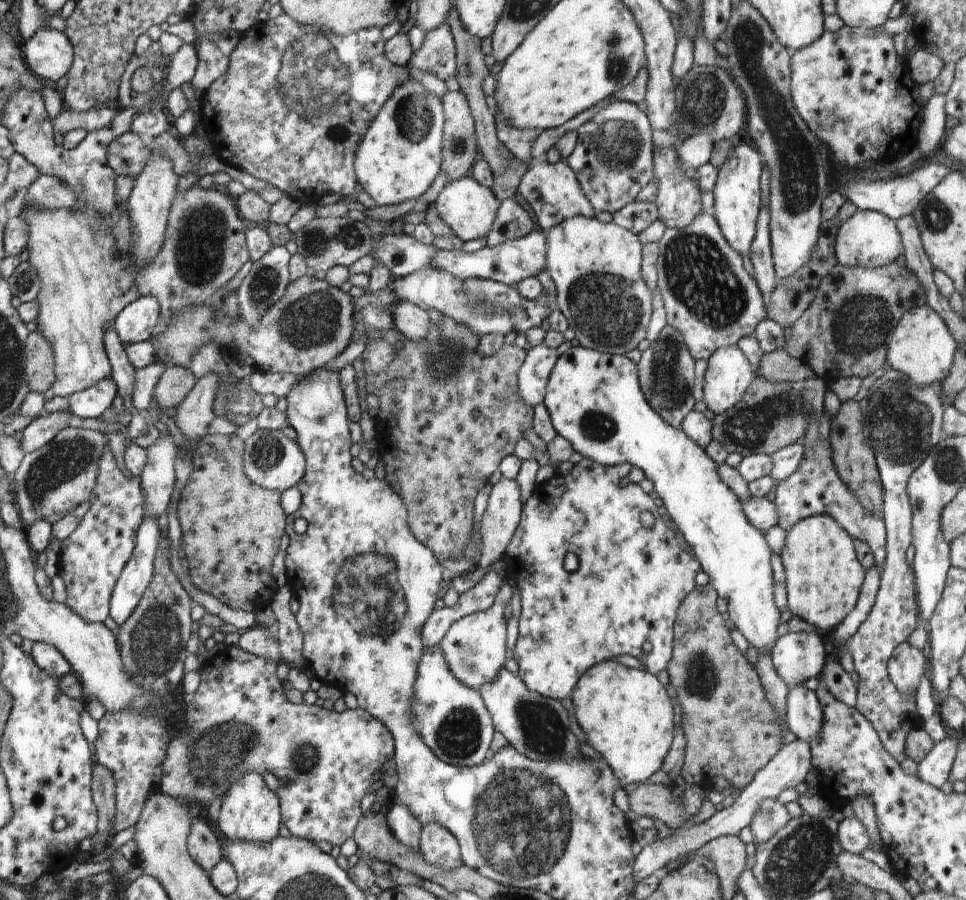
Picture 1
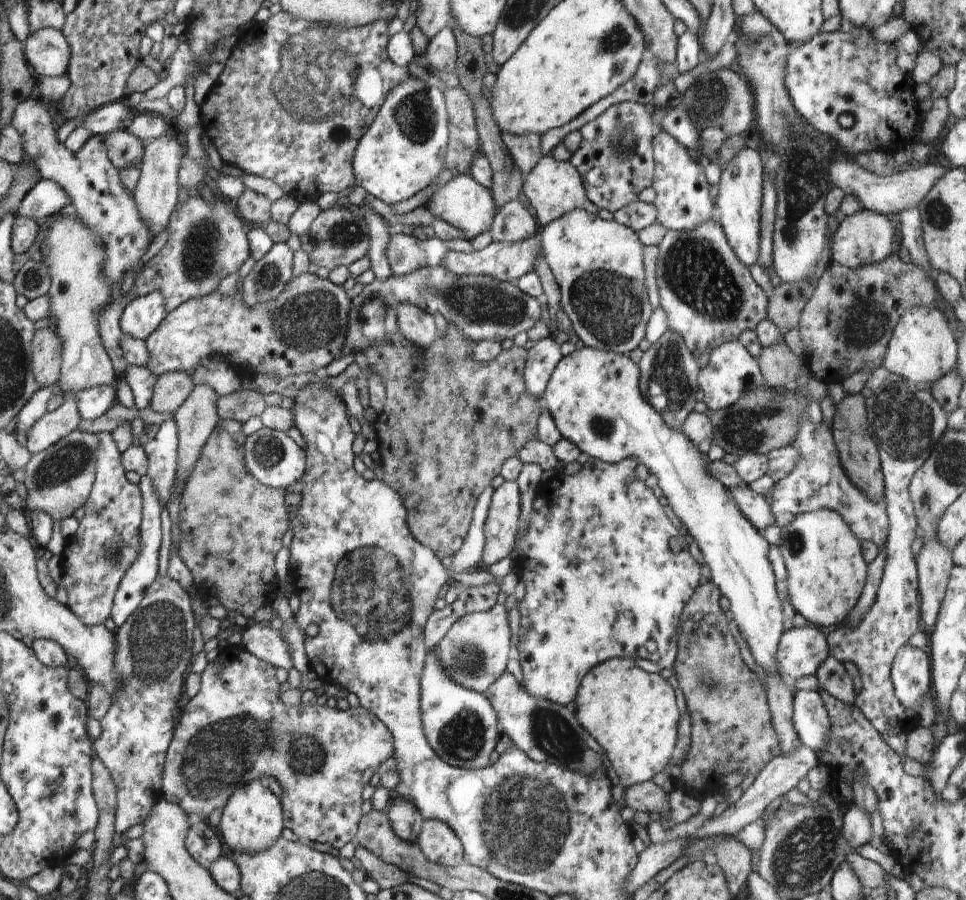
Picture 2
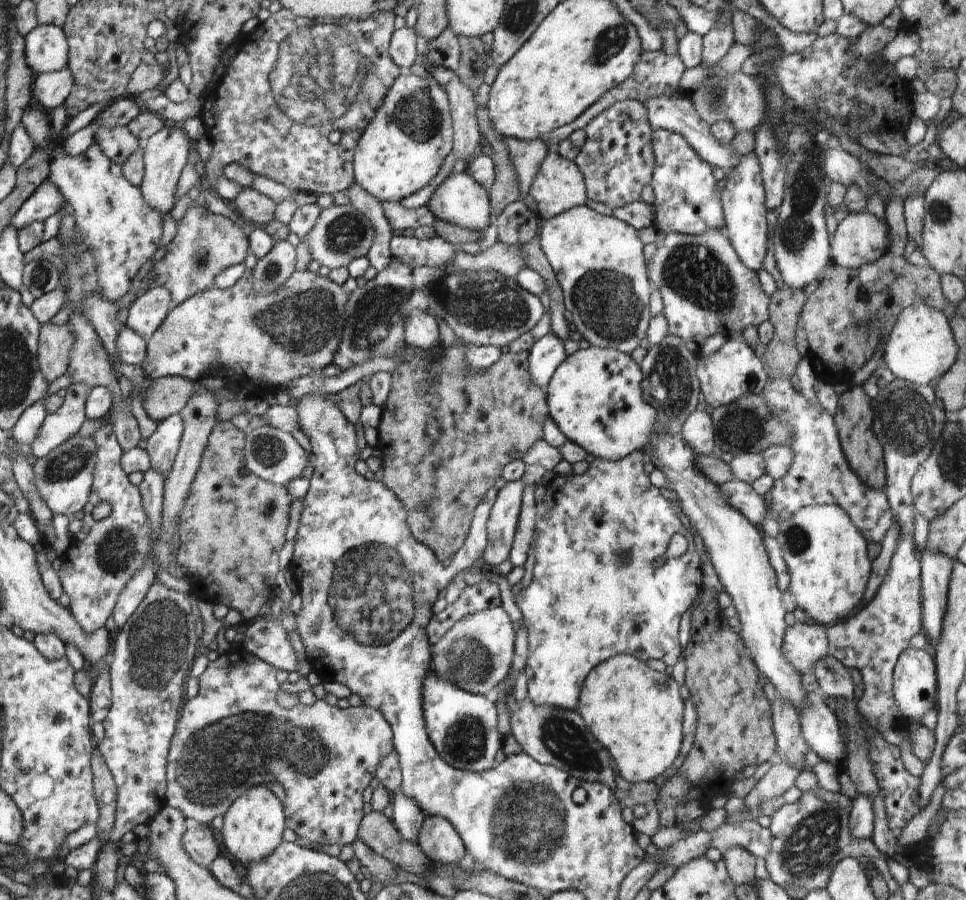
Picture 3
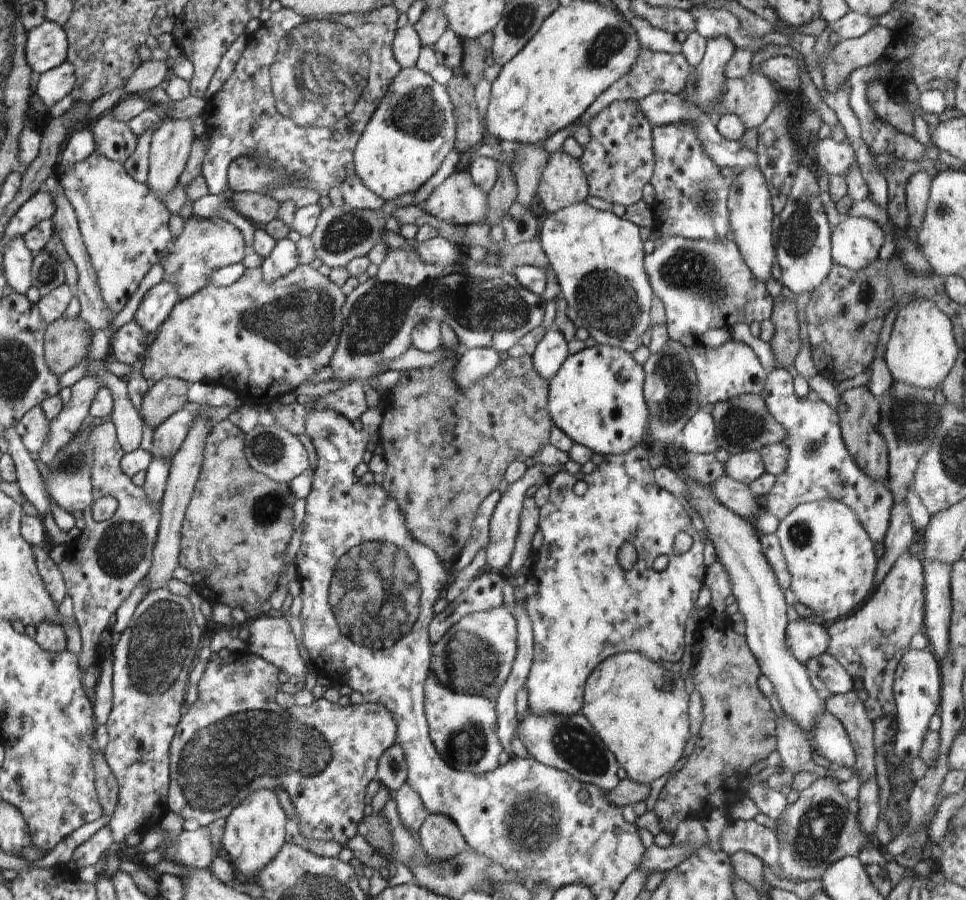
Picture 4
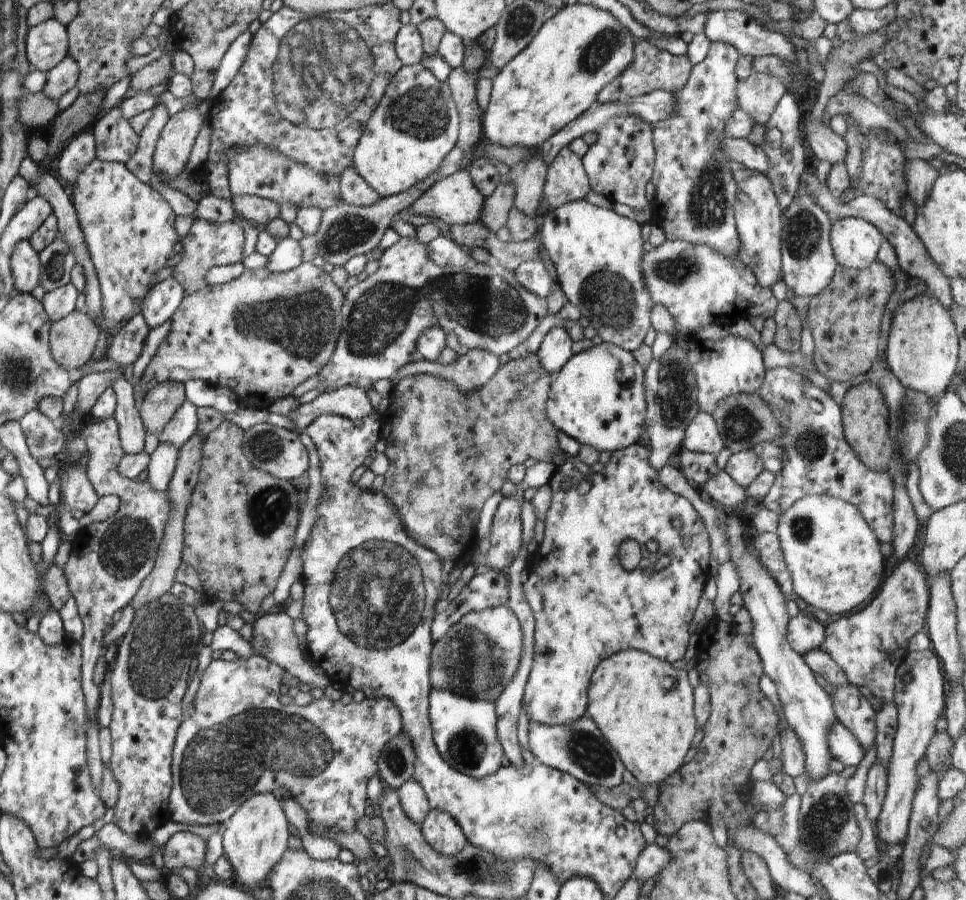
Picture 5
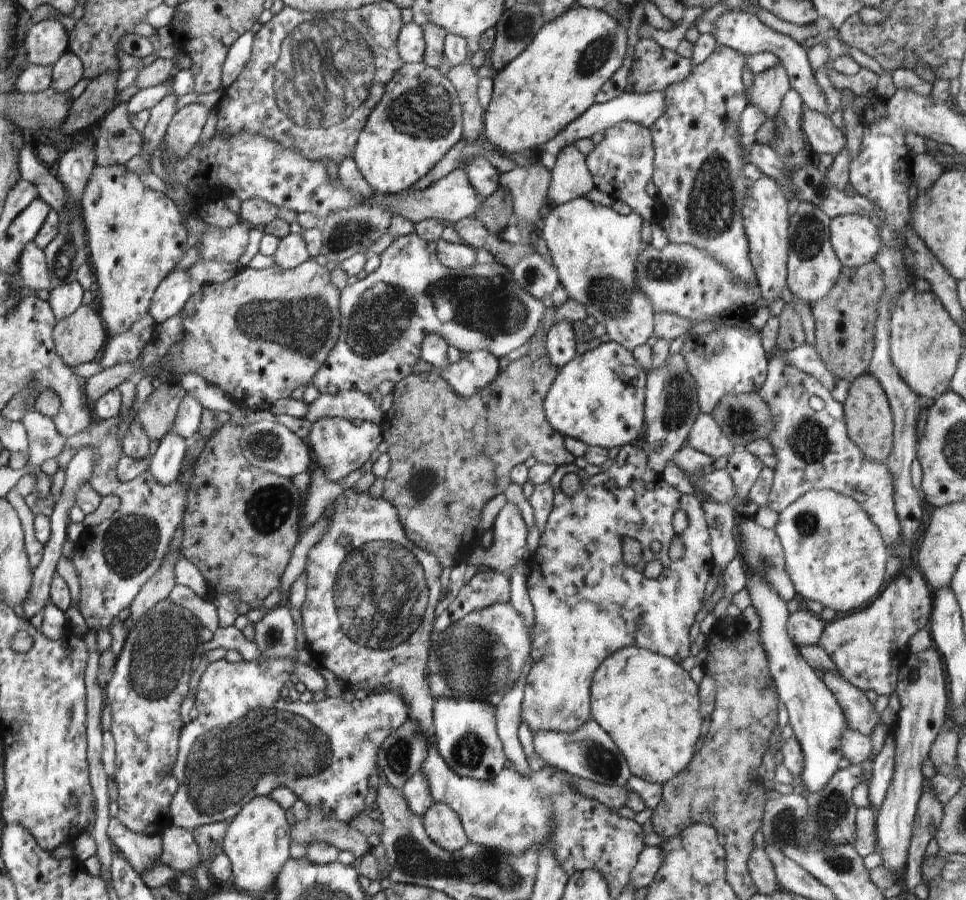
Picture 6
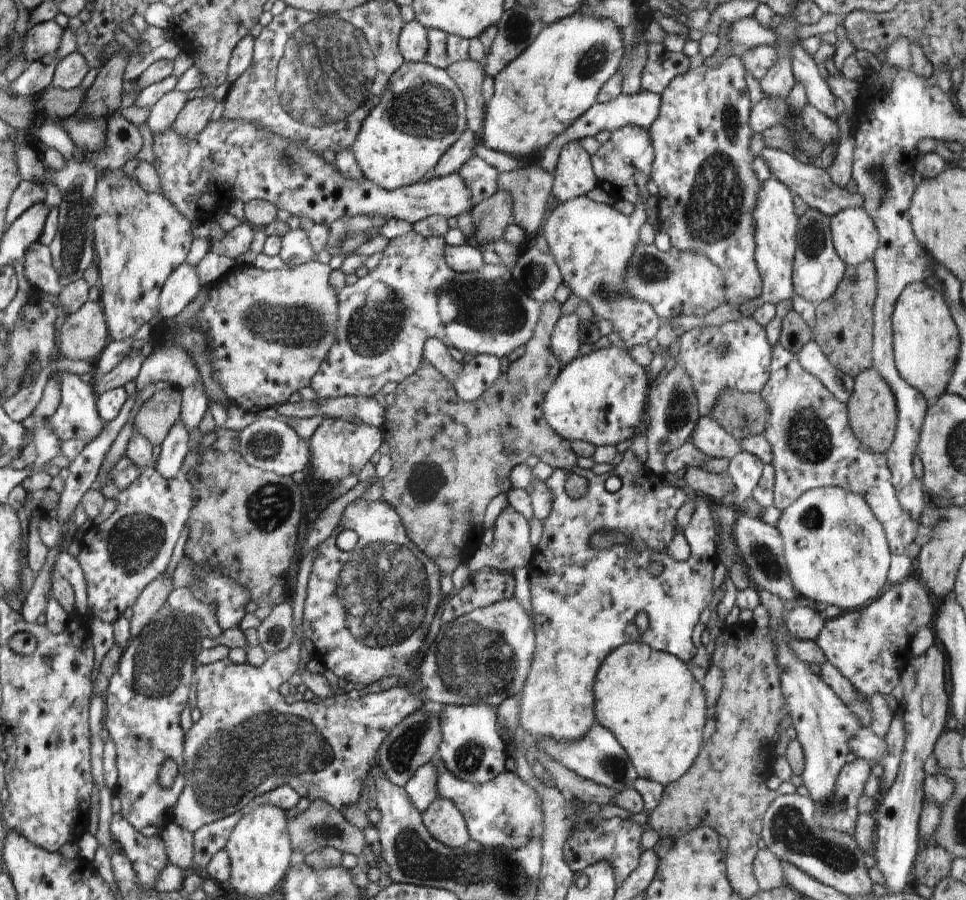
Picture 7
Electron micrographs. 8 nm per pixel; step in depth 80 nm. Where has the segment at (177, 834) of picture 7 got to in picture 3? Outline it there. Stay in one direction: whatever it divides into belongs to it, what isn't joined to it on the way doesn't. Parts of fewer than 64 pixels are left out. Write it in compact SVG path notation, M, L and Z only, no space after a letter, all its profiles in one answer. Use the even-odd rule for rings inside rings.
M198 825L185 830L181 838L184 850L190 858L201 867L209 868L212 861L219 855L218 844L212 835L211 825Z

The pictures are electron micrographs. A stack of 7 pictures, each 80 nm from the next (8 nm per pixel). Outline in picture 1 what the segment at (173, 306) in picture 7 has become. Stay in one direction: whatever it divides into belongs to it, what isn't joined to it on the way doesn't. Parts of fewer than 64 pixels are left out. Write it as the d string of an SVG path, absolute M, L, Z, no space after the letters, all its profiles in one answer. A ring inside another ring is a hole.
M152 295L131 302L115 318L113 329L124 346L147 341L160 318L159 302Z

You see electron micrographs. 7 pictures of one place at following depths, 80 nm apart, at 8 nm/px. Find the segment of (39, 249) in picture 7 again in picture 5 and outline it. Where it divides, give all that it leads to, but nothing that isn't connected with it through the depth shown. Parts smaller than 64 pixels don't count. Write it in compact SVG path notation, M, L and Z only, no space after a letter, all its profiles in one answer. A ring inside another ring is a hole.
M20 241L11 258L15 289L20 293L30 294L39 285L40 267L39 253L32 248L30 241Z

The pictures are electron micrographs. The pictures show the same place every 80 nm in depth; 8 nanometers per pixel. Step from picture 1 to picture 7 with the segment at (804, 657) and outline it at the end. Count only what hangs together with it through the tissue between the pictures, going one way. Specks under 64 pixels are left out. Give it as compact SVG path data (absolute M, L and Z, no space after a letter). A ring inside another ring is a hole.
M796 606L785 614L784 624L794 639L815 641L826 618L810 606Z

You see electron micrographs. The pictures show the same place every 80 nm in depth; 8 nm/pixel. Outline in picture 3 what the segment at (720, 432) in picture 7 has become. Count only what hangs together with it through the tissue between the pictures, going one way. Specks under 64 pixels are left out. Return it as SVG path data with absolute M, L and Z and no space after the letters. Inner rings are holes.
M700 403L682 425L680 435L686 444L700 457L709 457L714 452L714 427L710 409Z

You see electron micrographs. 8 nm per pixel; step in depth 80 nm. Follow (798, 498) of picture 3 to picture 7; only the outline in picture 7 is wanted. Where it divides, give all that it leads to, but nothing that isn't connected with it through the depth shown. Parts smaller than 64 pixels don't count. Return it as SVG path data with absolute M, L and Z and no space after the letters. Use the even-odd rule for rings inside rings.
M779 342L773 346L769 379L759 395L769 408L769 419L763 435L773 452L773 505L783 511L807 490L840 487L843 491L864 497L884 529L891 554L906 554L920 524L912 520L910 514L900 506L892 486L886 455L873 453L855 437L850 428L846 404L826 390L812 373L806 372L796 353L788 352ZM816 398L820 404L812 406Z

